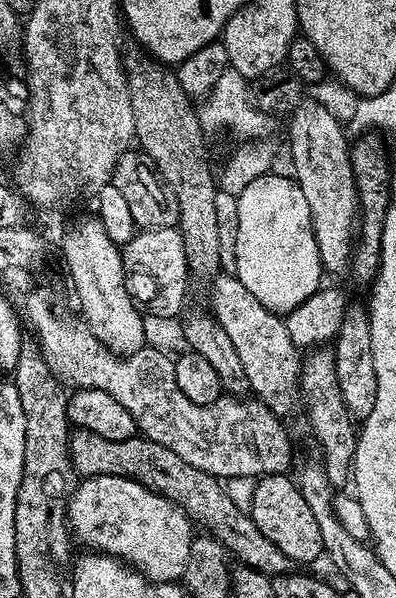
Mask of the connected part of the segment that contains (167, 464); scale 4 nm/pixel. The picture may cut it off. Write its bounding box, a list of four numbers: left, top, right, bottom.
[69,428,295,576]

